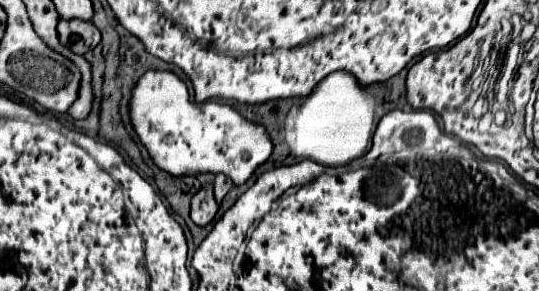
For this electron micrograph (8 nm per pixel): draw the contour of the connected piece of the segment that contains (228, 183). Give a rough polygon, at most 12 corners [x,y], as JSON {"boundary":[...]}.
{"boundary":[[218,174],[214,180],[216,200],[228,194],[234,184],[230,178]]}

